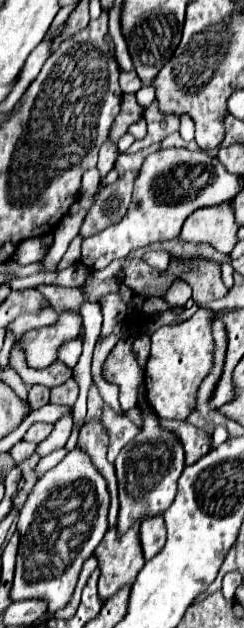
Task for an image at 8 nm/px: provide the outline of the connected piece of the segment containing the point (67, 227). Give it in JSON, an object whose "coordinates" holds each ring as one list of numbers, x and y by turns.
{"coordinates":[[80,198,81,209,78,214,66,215,54,232,54,242,49,250,47,258,43,261,43,271,54,272,68,249,71,241,79,233,81,225,92,207,94,201,91,198]]}

